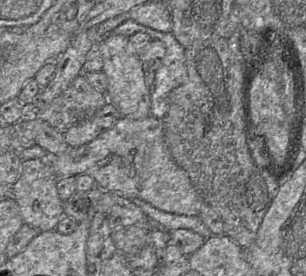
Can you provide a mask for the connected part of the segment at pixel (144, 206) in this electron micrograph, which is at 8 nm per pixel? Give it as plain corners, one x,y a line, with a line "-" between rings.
129,199
131,199
136,205
138,205
150,220
156,222
167,232
171,232
177,229
190,229
200,234
205,239
208,239
213,235
209,228
202,221
200,216
186,216
170,213
154,207
143,199

